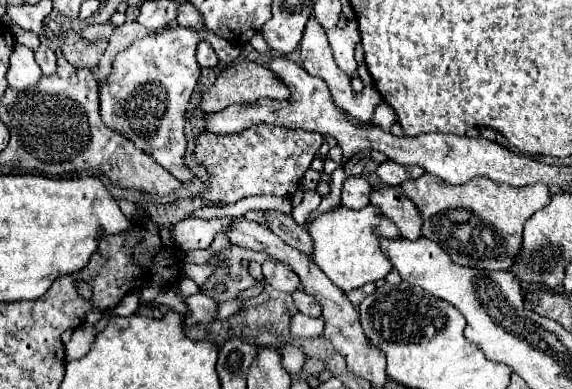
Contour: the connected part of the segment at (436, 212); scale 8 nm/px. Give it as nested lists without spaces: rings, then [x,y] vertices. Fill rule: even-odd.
[[[428,173],[420,179],[404,181],[402,189],[422,213],[424,237],[444,249],[456,265],[486,271],[508,271],[512,267],[520,253],[526,219],[548,205],[550,199],[548,185],[512,187],[484,177],[474,177],[464,185],[450,185]]]

